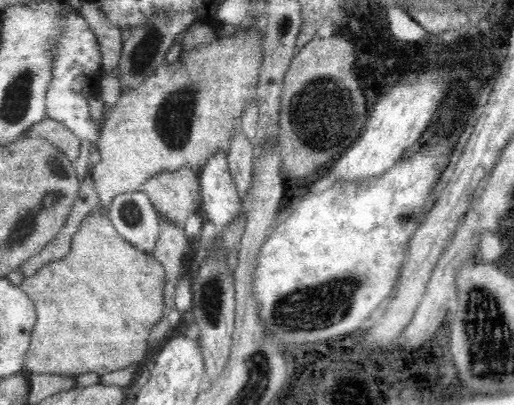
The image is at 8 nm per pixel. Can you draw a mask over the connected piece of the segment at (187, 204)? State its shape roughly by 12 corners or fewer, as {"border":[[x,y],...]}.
{"border":[[198,171],[143,185],[160,218],[184,227],[202,205]]}

